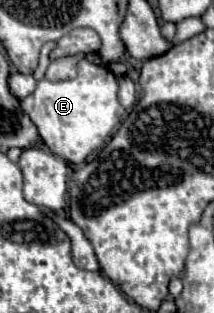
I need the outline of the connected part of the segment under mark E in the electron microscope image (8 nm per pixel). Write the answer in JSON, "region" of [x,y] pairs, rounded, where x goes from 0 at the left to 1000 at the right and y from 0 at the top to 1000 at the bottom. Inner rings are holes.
{"region":[[[364,195],[364,240],[346,252],[243,265],[187,252],[159,297],[103,316],[103,355],[168,399],[206,463],[318,521],[374,527],[411,495],[495,463],[495,438],[523,438],[579,367],[579,342],[551,329],[551,265],[533,240],[421,195]]]}

